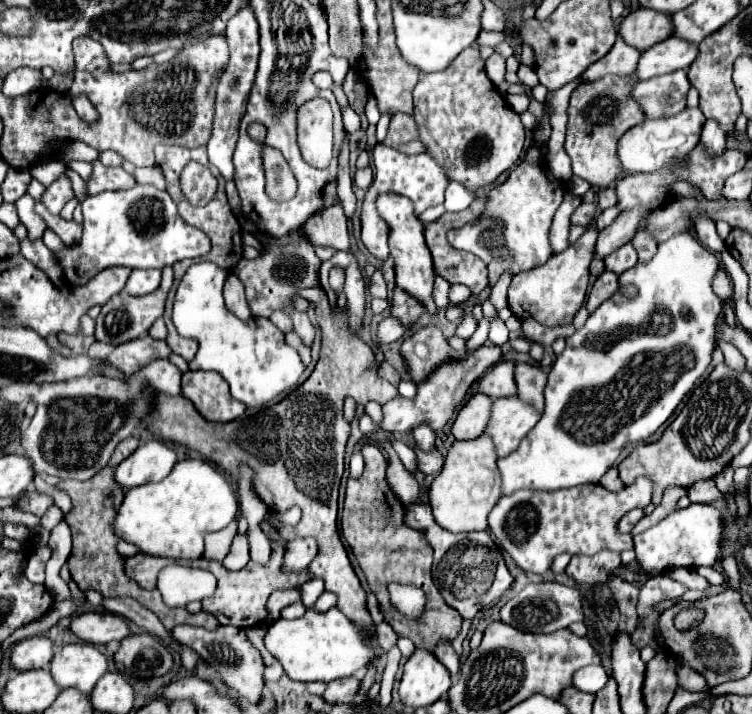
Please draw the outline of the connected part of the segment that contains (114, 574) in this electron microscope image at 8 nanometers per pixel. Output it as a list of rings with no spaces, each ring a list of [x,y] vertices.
[[[105,466],[101,472],[97,472],[91,480],[79,482],[79,480],[65,480],[59,484],[61,490],[65,490],[71,496],[73,508],[69,514],[65,514],[65,522],[69,524],[73,532],[73,548],[67,558],[67,566],[71,570],[71,578],[77,582],[79,590],[97,590],[103,598],[121,598],[129,596],[135,598],[143,608],[151,610],[167,630],[175,628],[177,624],[191,624],[191,626],[203,626],[207,630],[215,628],[215,618],[199,612],[189,614],[185,608],[165,608],[161,594],[157,590],[143,590],[135,580],[129,580],[123,572],[123,556],[117,554],[117,536],[113,536],[113,530],[109,524],[113,522],[113,516],[117,514],[117,508],[121,506],[121,500],[125,496],[125,490],[113,480],[113,468]]]

